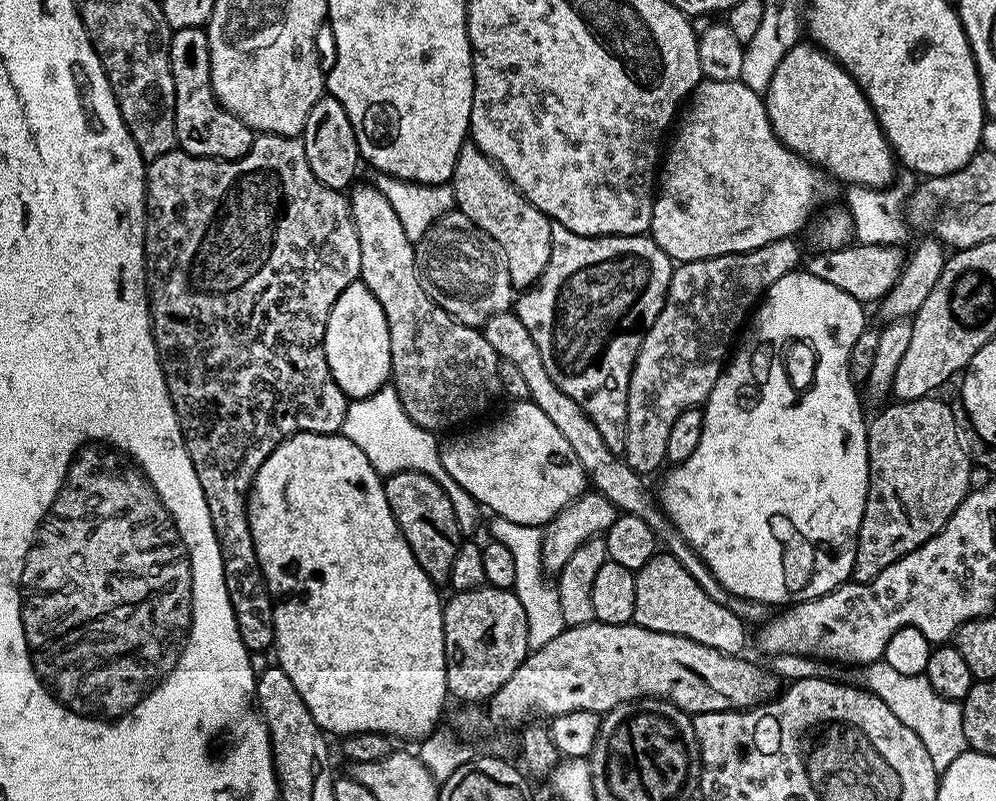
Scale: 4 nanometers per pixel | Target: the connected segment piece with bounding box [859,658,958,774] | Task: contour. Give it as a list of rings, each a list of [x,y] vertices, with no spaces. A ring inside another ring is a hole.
[[[883,658],[874,661],[873,664],[863,665],[859,669],[859,683],[869,692],[873,692],[918,738],[922,738],[922,746],[926,746],[926,754],[930,754],[930,762],[934,762],[937,773],[942,774],[954,762],[958,755],[958,704],[957,701],[942,698],[930,686],[930,682],[924,676],[911,676],[910,674],[898,674]]]

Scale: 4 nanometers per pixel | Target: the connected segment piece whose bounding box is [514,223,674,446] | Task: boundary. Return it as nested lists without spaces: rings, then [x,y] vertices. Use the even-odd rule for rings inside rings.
[[[553,223],[550,262],[546,262],[546,270],[542,270],[536,283],[521,291],[515,301],[516,316],[530,330],[530,338],[534,338],[550,378],[580,404],[610,446],[619,445],[624,439],[632,367],[645,334],[667,300],[673,269],[674,262],[654,243],[651,235],[583,236]]]

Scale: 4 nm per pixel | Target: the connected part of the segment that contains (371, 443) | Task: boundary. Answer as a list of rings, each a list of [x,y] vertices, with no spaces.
[[[385,386],[361,400],[352,400],[346,410],[342,434],[366,454],[370,466],[387,478],[396,472],[421,472],[434,478],[446,490],[446,498],[450,498],[450,506],[454,506],[456,521],[460,523],[461,537],[468,538],[476,532],[476,519],[479,518],[481,509],[476,500],[465,488],[458,486],[440,461],[441,445],[436,445],[437,433],[429,432],[427,428],[418,426],[406,414],[400,401],[400,395],[395,387]]]

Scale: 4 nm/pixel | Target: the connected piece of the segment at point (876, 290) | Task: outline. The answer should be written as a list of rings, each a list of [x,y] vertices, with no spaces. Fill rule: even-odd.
[[[849,242],[842,248],[816,250],[806,260],[806,270],[814,274],[814,278],[822,278],[822,282],[830,282],[830,286],[838,286],[838,290],[846,290],[850,298],[868,306],[870,302],[879,302],[884,295],[898,282],[900,272],[904,269],[905,253],[894,244],[862,244]]]

